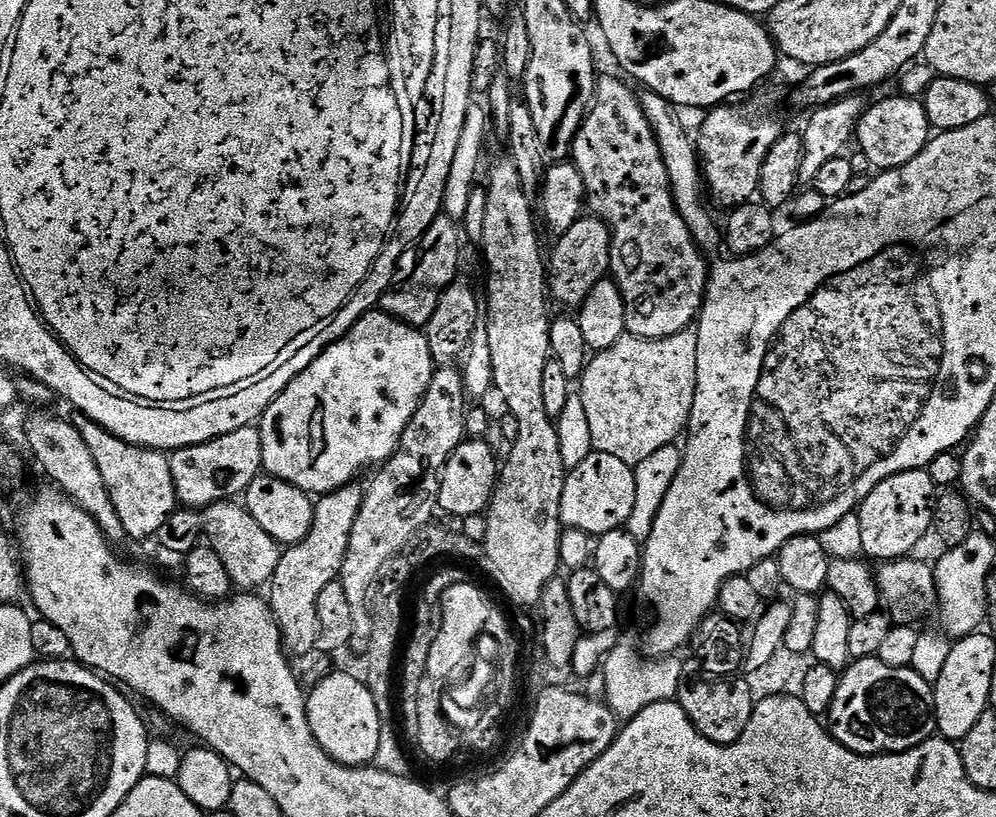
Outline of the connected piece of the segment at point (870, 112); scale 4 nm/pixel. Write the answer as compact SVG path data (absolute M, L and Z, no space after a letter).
M893 94L877 104L869 103L856 127L855 143L860 143L864 156L876 168L887 170L906 166L928 145L934 129L926 116L926 110L919 99Z

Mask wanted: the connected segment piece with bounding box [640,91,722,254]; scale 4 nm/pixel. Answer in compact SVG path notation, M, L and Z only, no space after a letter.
M645 91L640 96L640 104L654 130L658 146L662 150L662 158L666 162L676 208L682 214L692 237L700 247L700 251L705 254L718 251L719 248L722 248L722 228L721 225L720 228L716 225L715 218L704 209L703 200L704 196L706 200L706 185L702 179L697 145L693 141L692 144L688 141L688 132L684 129L683 122L676 117L678 115L677 109L669 100L663 100L658 94Z

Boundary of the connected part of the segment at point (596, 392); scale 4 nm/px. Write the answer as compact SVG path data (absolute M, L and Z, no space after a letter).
M694 328L670 338L642 339L627 332L614 346L595 353L578 382L578 393L586 411L593 451L613 455L636 467L660 448L675 443L688 427L697 393L698 336Z

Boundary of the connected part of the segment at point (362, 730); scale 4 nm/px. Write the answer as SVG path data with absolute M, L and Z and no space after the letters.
M348 672L330 673L325 680L320 680L313 686L312 692L310 688L306 703L310 730L318 746L322 746L330 758L347 768L363 768L375 761L380 745L379 710L374 695L370 694L359 675L351 676Z

